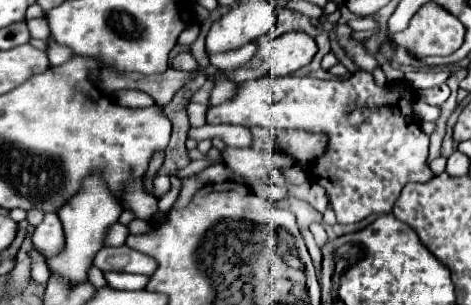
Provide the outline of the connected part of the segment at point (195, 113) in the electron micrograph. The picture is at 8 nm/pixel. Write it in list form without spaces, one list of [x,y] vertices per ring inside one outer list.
[[[193,101],[187,105],[187,115],[189,115],[191,127],[201,127],[203,125],[205,111],[207,111],[207,105],[199,105],[199,103],[193,103]]]

